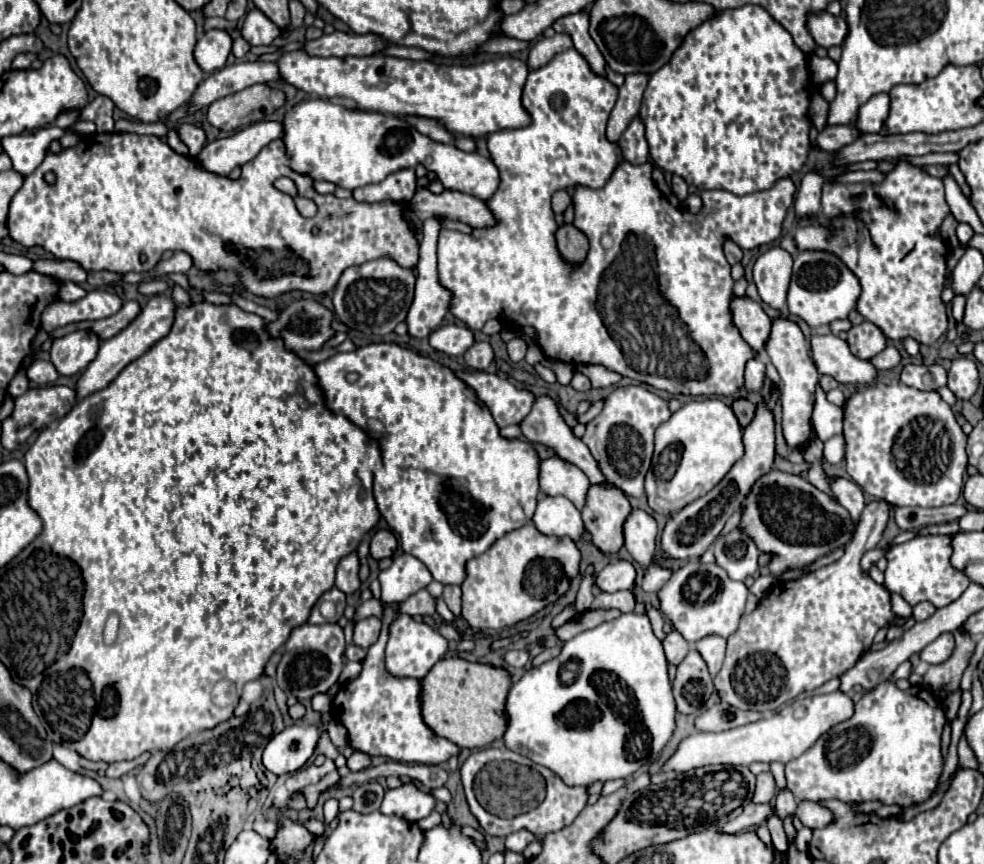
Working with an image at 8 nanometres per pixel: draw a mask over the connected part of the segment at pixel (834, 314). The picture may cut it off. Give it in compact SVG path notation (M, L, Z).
M801 251L793 263L793 277L787 293L789 313L803 319L809 327L829 325L835 319L845 319L861 295L857 277L831 253Z

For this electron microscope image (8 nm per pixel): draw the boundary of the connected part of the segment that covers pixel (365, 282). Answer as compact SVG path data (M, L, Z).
M373 259L367 261L355 269L347 269L333 293L333 307L335 315L341 323L345 323L349 329L363 333L367 337L381 337L405 321L407 311L413 301L413 289L415 289L415 275L409 269L399 267L391 259Z

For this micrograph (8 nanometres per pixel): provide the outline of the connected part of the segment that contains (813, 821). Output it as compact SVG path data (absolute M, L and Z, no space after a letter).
M807 799L799 801L795 815L797 815L797 817L801 819L801 823L803 823L805 827L809 827L809 829L825 827L825 825L833 819L833 815L831 815L829 809L823 809L823 807L819 807L817 803L807 801Z

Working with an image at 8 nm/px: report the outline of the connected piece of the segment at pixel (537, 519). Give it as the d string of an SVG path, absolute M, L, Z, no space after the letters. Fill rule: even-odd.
M543 497L537 503L537 511L533 515L533 525L543 535L553 537L571 537L575 543L583 541L583 535L587 533L583 525L581 511L575 509L567 497Z

